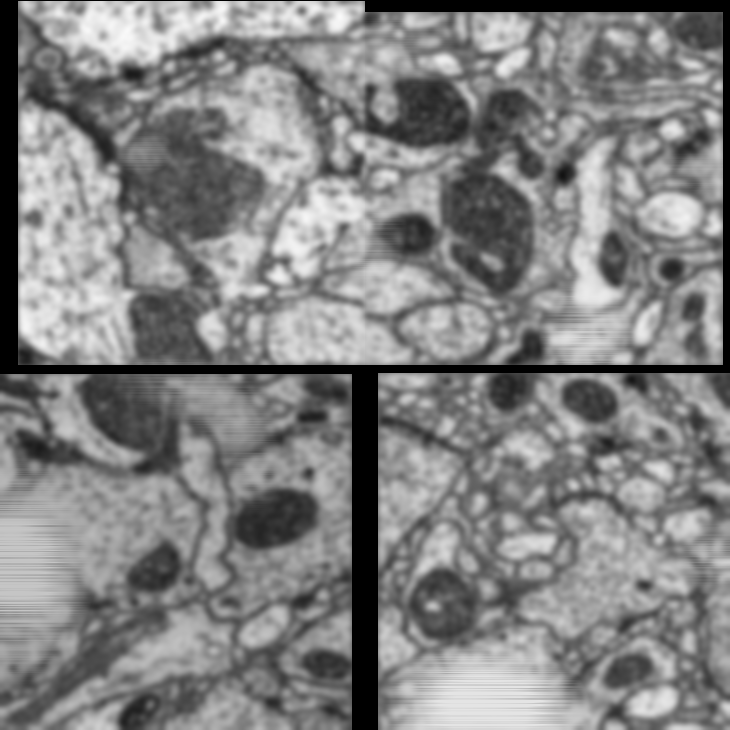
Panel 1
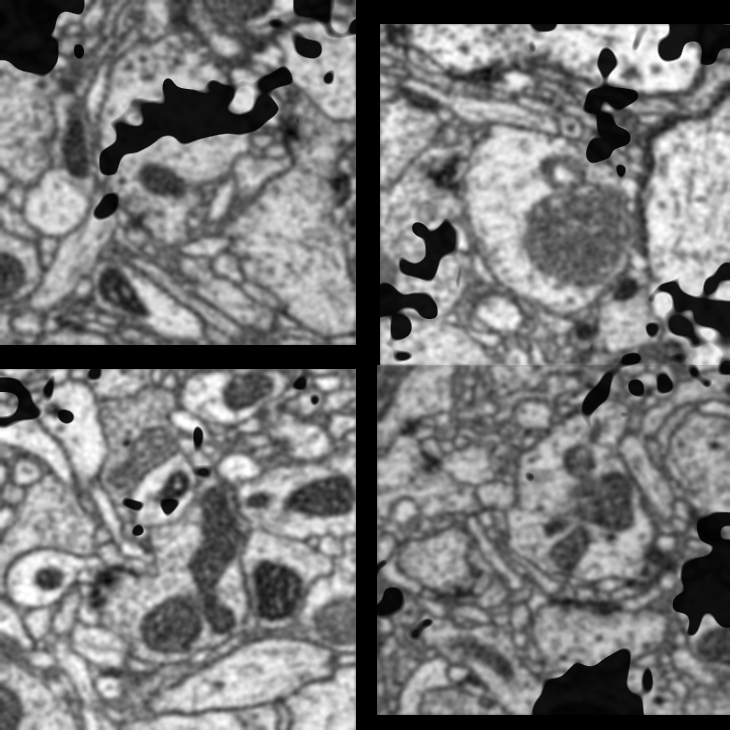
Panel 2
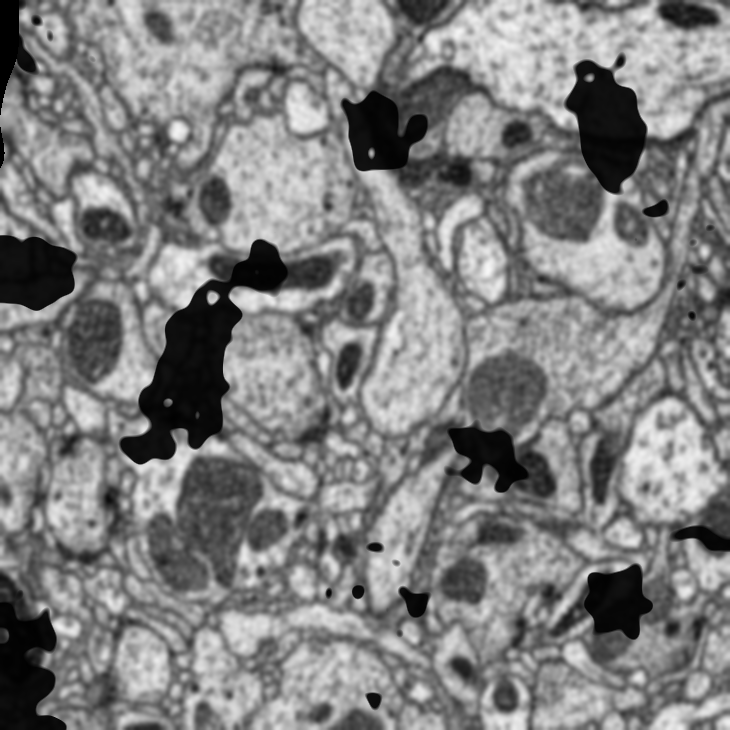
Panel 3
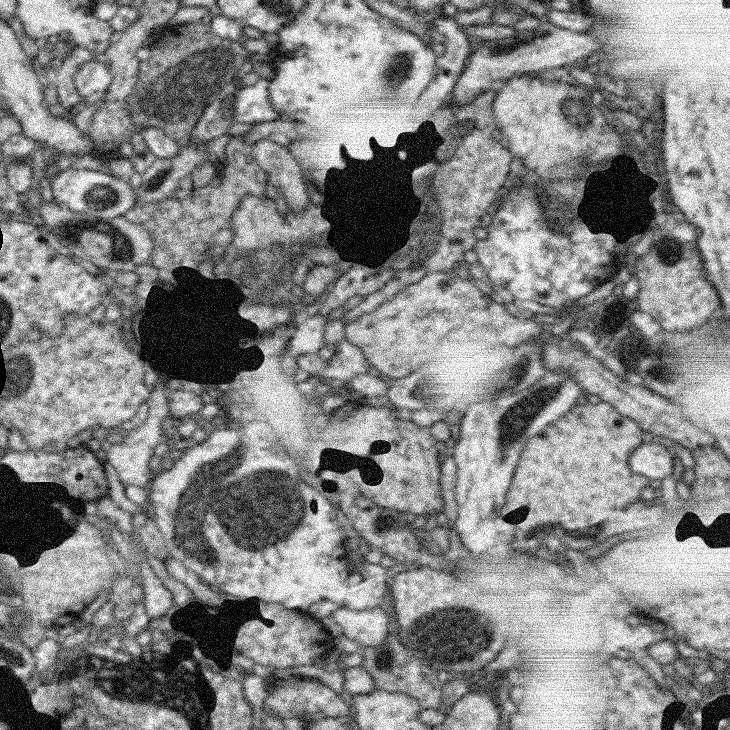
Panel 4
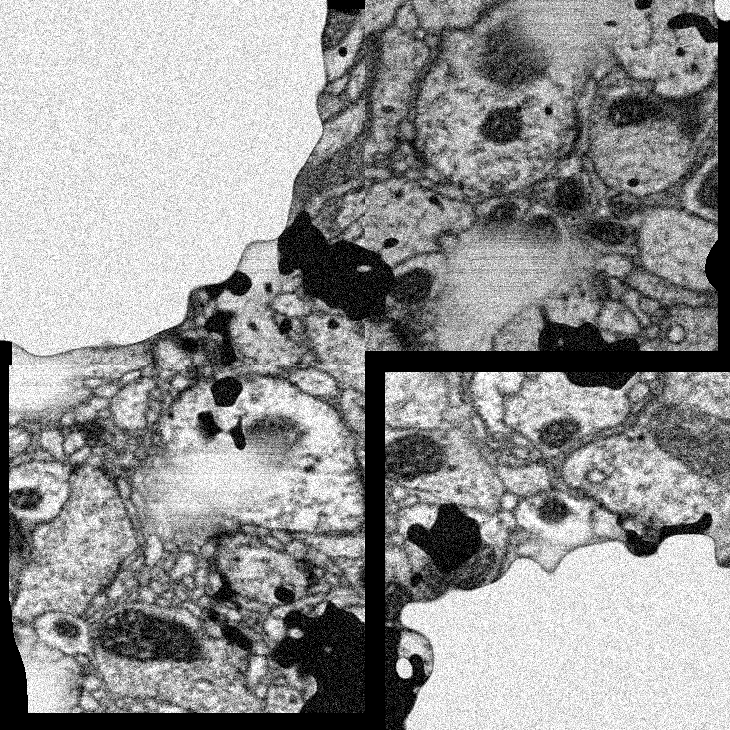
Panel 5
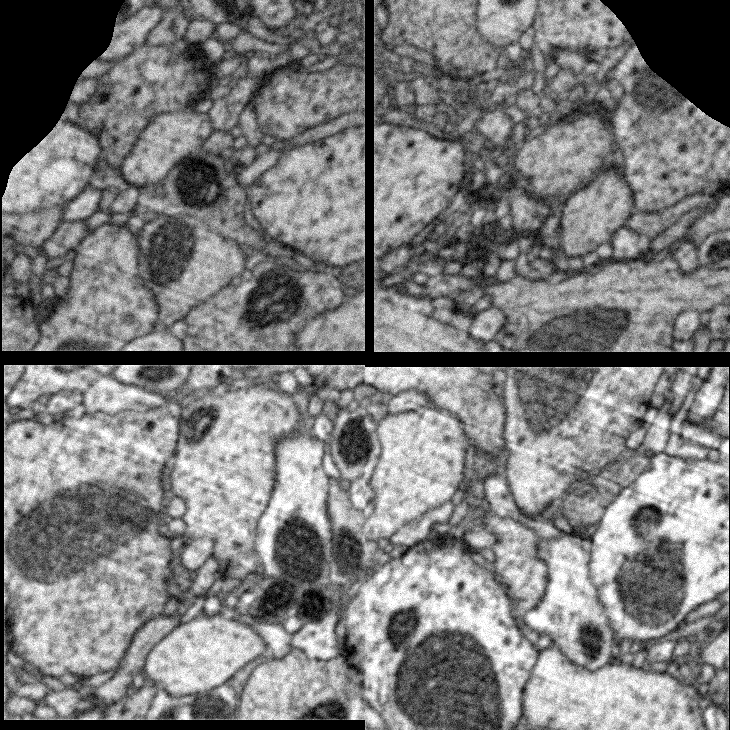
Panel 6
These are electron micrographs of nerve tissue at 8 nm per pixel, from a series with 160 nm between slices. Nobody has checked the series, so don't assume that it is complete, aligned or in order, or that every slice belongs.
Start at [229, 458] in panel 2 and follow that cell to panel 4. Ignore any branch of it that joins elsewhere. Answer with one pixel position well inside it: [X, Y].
[251, 106]

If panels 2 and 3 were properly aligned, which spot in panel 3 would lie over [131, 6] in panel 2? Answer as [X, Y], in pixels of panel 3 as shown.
[374, 225]

